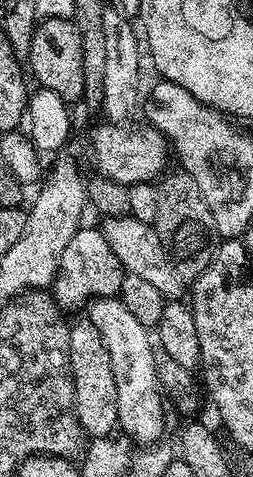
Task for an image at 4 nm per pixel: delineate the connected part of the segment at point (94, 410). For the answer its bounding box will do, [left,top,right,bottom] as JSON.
[69,317,119,439]

